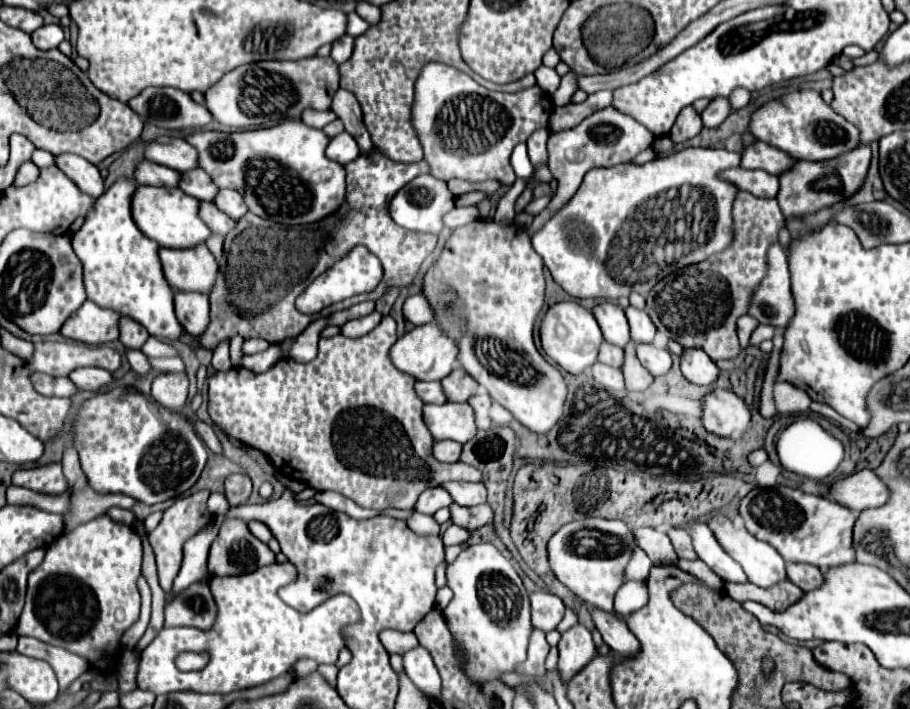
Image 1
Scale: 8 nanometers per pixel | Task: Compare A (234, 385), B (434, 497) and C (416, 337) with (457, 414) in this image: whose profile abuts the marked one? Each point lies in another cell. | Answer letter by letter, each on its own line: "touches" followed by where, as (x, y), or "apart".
A: touches (425, 424)
B: apart
C: apart

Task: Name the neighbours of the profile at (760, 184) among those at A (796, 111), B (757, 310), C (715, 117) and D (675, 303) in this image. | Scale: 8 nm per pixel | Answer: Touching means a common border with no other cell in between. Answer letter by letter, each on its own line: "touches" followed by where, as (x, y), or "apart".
A: apart
B: apart
C: apart
D: touches (755, 194)

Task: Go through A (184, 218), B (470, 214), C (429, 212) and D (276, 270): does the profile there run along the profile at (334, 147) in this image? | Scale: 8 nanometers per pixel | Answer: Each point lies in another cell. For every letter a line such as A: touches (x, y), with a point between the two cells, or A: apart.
A: apart
B: apart
C: apart
D: touches (352, 160)

